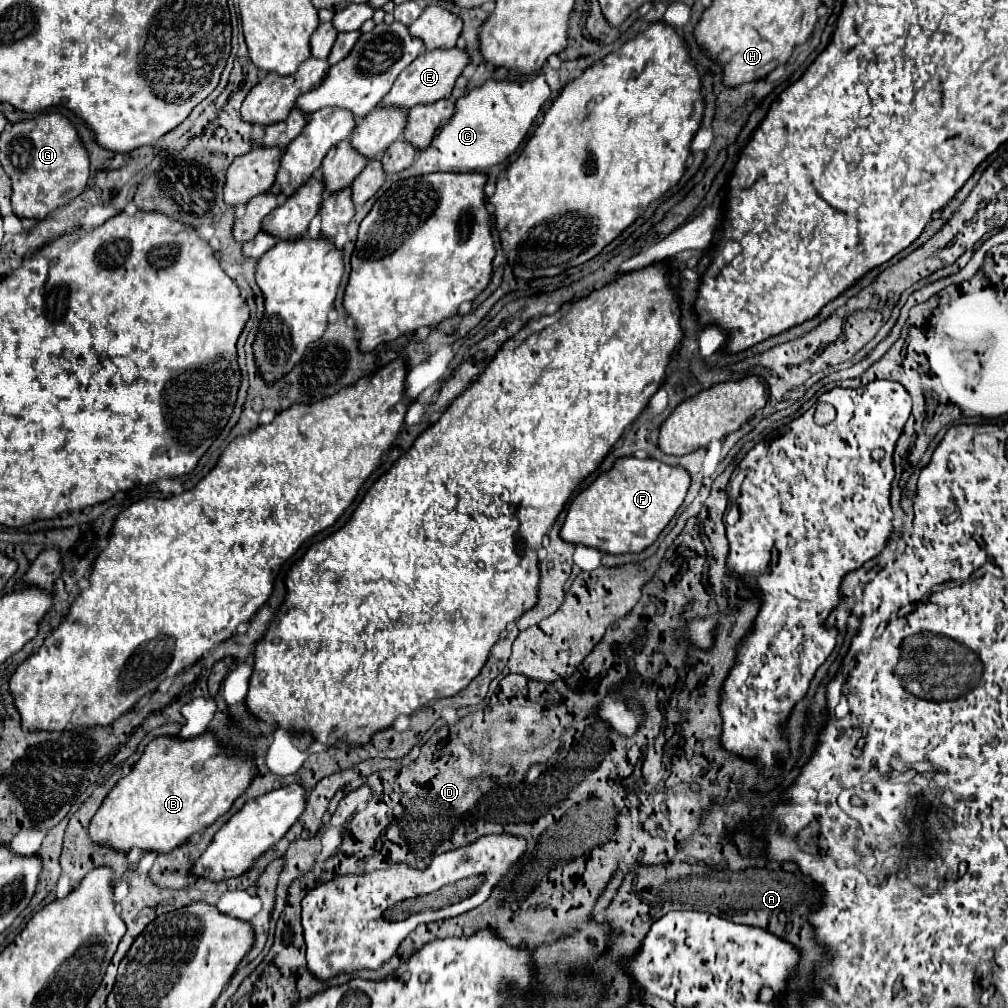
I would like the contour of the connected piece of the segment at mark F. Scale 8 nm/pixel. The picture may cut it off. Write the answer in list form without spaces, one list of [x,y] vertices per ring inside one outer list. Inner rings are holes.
[[[624,456],[614,462],[614,466],[598,476],[586,490],[582,490],[568,508],[564,526],[560,530],[560,538],[572,544],[584,544],[598,548],[600,552],[608,554],[624,554],[624,552],[642,552],[648,548],[658,534],[668,526],[680,504],[684,502],[684,496],[690,488],[690,476],[680,466],[668,466],[654,458],[638,460],[634,456]]]

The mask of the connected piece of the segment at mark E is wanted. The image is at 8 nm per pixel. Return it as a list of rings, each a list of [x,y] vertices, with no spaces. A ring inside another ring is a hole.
[[[450,48],[450,50],[426,50],[420,54],[402,74],[396,78],[392,90],[380,102],[380,106],[398,106],[398,108],[412,108],[416,104],[430,104],[440,98],[448,98],[456,78],[468,66],[470,54],[464,48]]]

